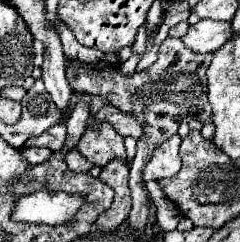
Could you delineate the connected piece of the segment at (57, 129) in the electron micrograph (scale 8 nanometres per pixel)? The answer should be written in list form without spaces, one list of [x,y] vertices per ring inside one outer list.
[[[56,123],[54,127],[50,127],[42,135],[38,135],[38,139],[30,139],[28,145],[38,145],[38,147],[48,147],[52,151],[60,151],[64,147],[64,143],[66,143],[66,127]]]

